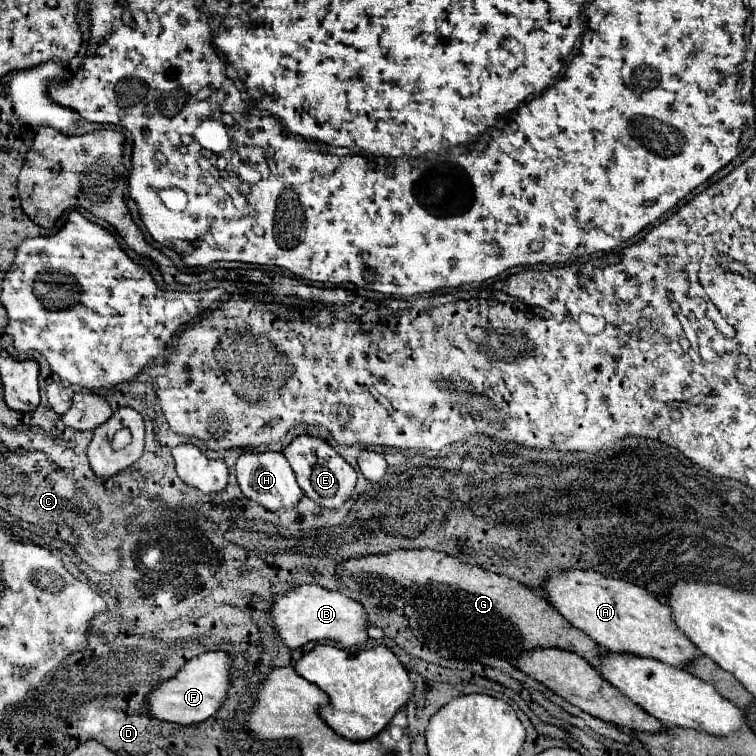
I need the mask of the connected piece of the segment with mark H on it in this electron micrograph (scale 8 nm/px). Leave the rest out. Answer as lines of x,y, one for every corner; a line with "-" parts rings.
260,452
240,456
236,462
236,476
244,496
272,512
278,508
294,508
304,498
304,490
298,486
296,476
282,452

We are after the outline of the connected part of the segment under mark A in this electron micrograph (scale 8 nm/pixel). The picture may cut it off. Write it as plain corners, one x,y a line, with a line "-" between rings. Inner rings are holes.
556,572
544,586
550,604
566,620
584,630
594,642
610,652
628,652
642,658
654,658
678,668
686,668
698,656
694,642
682,634
672,618
668,604
662,604
648,590
626,580
606,578
598,572

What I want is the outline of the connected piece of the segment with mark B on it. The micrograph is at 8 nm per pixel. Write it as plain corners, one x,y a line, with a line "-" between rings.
302,584
288,594
278,596
272,606
272,618
278,636
288,648
298,648
312,640
334,640
344,648
364,646
370,638
368,628
372,624
368,610
358,600
352,600
344,592
332,592
316,584

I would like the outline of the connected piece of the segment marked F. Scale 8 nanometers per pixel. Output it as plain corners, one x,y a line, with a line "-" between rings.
206,652
198,658
192,658
186,662
186,666
166,684
160,684
158,690
154,690
148,696
148,712
160,720
178,722
184,726
198,724
214,716
220,706
228,698
230,690
230,678
232,678
234,658
228,652

